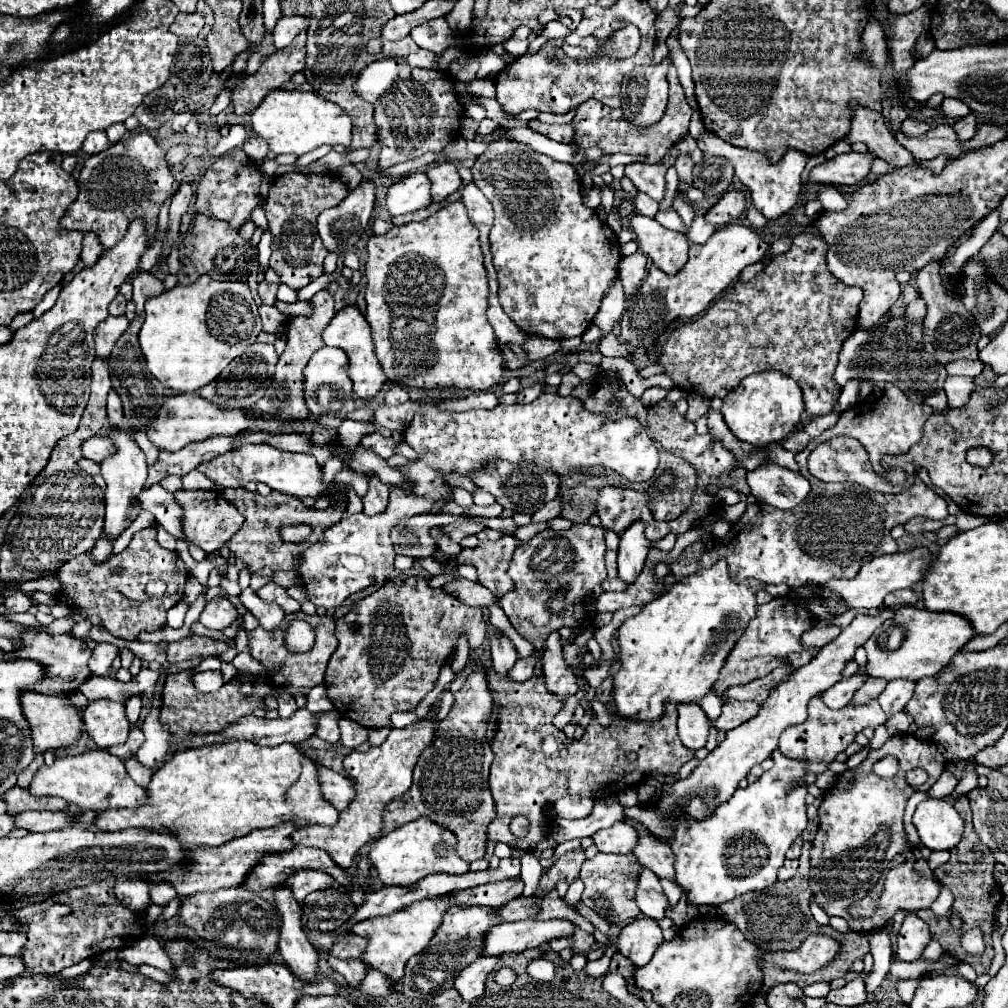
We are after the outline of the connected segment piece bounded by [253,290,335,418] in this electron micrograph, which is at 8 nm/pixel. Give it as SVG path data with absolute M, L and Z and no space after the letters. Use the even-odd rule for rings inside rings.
M319 292L313 298L313 316L303 318L303 316L293 316L287 322L287 348L281 354L277 368L275 368L275 382L271 384L271 388L267 390L267 394L253 406L253 410L261 410L263 414L277 414L279 418L309 418L305 400L301 398L301 386L303 386L303 366L309 362L309 358L313 356L313 352L317 348L323 348L323 340L321 340L321 332L325 330L325 326L331 322L331 318L335 316L335 302L333 296L329 292Z

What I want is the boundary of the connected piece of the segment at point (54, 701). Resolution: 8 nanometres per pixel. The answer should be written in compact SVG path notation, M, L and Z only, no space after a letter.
M23 690L21 692L21 712L23 712L25 720L29 722L33 746L39 752L71 746L81 736L81 728L83 728L81 714L69 702L67 696L45 696L45 694L39 694L33 690Z

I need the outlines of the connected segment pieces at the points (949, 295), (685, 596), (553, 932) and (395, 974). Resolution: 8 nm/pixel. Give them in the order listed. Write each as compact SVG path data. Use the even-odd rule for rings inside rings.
M931 262L929 266L925 266L917 272L917 290L919 290L921 298L927 302L927 316L923 322L925 350L931 348L941 366L947 366L951 360L959 360L959 358L975 360L977 358L977 340L981 336L981 330L975 324L975 318L963 306L961 296L943 288L937 266L939 266L939 262Z
M719 560L707 570L699 570L691 576L675 582L667 594L645 604L637 616L627 618L617 630L621 668L613 676L613 702L619 718L629 720L659 720L665 712L665 704L699 704L699 700L711 692L719 678L729 652L733 650L739 636L747 630L747 624L755 616L757 602L751 588L741 588L741 584L729 578L727 562Z
M519 920L503 922L491 926L485 932L485 944L481 956L501 956L501 954L519 954L531 948L537 948L553 938L569 936L575 926L567 920Z
M445 896L443 900L421 900L421 902L413 902L413 904L405 906L403 910L399 910L395 914L375 916L375 918L367 918L363 922L355 922L353 926L349 926L349 930L353 934L369 940L365 954L361 954L361 962L367 968L383 972L389 980L393 980L397 984L403 978L407 960L427 948L437 926L441 924L443 914L447 912L447 908L451 904L453 904L453 900L449 896Z

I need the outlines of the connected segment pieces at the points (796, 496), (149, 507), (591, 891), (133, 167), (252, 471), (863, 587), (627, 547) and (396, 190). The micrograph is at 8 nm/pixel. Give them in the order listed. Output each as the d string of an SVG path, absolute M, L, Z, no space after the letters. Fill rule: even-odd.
M761 464L747 474L747 484L757 502L765 502L779 510L791 510L803 502L811 490L809 482L799 472L779 464Z
M153 484L141 492L141 508L151 512L159 526L163 526L177 540L185 540L185 532L181 528L181 506L171 492L167 492L161 484Z
M597 854L591 860L585 860L581 866L581 880L585 884L583 904L595 910L607 922L625 924L641 916L639 906L635 904L635 890L637 880L641 874L641 864L633 854Z
M147 132L127 136L117 144L111 144L101 154L89 156L85 160L77 180L79 196L59 220L59 232L93 232L103 252L107 252L125 236L129 224L135 218L143 218L145 232L149 234L147 246L151 246L155 242L159 208L169 198L173 182L175 178L171 174L171 166L165 160L165 150L155 142L155 138Z
M249 444L249 446L243 446L241 450L225 452L225 454L213 458L211 462L203 462L197 470L225 488L239 488L239 486L243 488L247 482L263 482L269 488L283 492L283 494L291 494L295 498L329 496L331 504L343 502L343 498L347 498L347 492L349 492L349 486L323 482L323 470L321 470L321 466L317 466L317 460L311 454L283 452L269 444Z
M925 548L913 550L913 552L897 552L891 556L879 556L873 558L871 562L865 562L859 570L859 574L851 580L829 580L823 584L823 598L837 596L839 600L845 602L847 610L857 610L857 608L879 608L883 604L883 598L889 592L901 590L901 588L911 588L915 582L923 578L923 572L929 568L931 556Z
M635 522L621 534L621 544L619 544L619 558L617 558L617 572L619 578L631 586L639 572L643 570L643 562L647 558L647 552L651 548L657 548L662 551L671 551L675 545L675 534L669 533L664 538L656 542L649 542L643 534L641 522Z
M415 172L389 188L387 210L391 214L407 214L421 208L427 208L432 202L431 182L425 172Z

